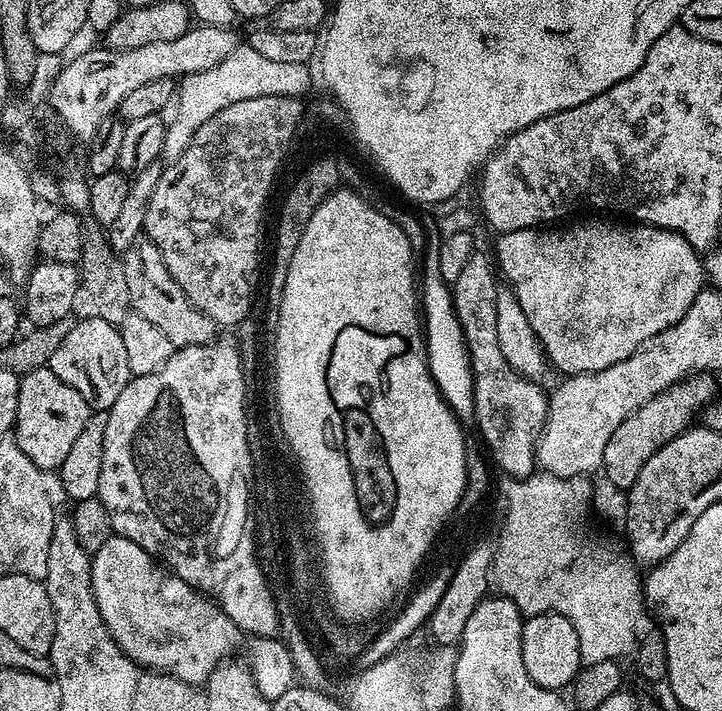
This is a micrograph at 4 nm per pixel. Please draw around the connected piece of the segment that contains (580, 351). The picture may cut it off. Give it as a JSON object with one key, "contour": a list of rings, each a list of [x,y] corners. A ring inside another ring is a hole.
{"contour":[[[592,218],[596,220],[584,220],[581,224],[572,224],[569,228],[560,228],[564,226],[541,226],[538,228],[527,228],[526,230],[514,230],[513,232],[501,232],[495,237],[496,239],[496,256],[494,255],[494,264],[498,269],[499,275],[508,279],[507,287],[510,289],[520,308],[526,314],[534,334],[540,340],[544,347],[544,355],[548,357],[551,367],[556,368],[560,374],[575,374],[578,372],[597,372],[603,368],[606,363],[604,357],[603,344],[613,344],[616,347],[614,353],[615,359],[625,360],[638,350],[644,341],[654,338],[662,330],[666,330],[686,310],[690,308],[690,302],[699,294],[700,289],[705,287],[706,273],[704,270],[704,260],[701,253],[686,242],[686,238],[677,232],[671,232],[665,228],[651,228],[648,224],[639,222],[620,222],[624,224],[611,224],[608,218]]]}

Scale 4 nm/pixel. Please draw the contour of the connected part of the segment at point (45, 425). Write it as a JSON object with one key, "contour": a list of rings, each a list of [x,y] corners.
{"contour":[[[48,367],[30,370],[20,376],[14,439],[18,446],[22,446],[22,454],[26,454],[34,466],[42,466],[42,470],[51,472],[60,469],[78,434],[82,434],[82,426],[86,426],[89,415],[86,398],[82,398],[74,386],[66,386],[66,382],[62,382],[62,378]]]}

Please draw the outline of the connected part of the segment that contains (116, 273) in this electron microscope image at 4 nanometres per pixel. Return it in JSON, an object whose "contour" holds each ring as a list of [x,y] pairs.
{"contour":[[[89,223],[81,237],[81,252],[78,261],[80,280],[76,284],[71,313],[79,319],[98,317],[119,325],[129,315],[131,304],[124,276],[124,265],[115,249],[108,244],[105,231],[96,223]]]}

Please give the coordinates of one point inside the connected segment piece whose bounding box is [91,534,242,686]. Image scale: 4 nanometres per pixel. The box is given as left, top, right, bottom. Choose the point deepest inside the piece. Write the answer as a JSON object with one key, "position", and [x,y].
{"position":[164,625]}

